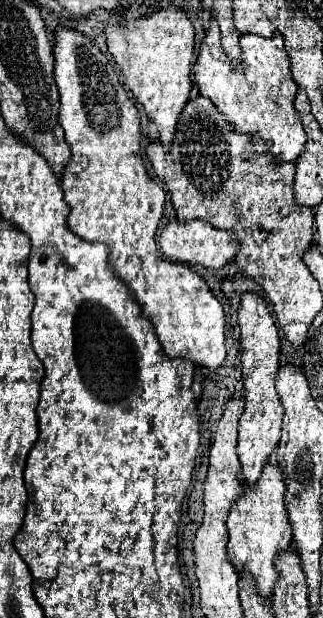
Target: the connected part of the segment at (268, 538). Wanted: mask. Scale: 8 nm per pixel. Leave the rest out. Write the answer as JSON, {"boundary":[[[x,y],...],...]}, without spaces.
{"boundary":[[[265,462],[261,478],[255,486],[243,486],[243,494],[239,496],[237,504],[231,506],[227,518],[229,530],[229,544],[227,554],[237,568],[239,574],[245,570],[255,576],[259,594],[269,602],[273,586],[277,582],[277,570],[273,566],[275,554],[279,550],[287,550],[291,544],[291,522],[285,510],[285,480],[277,462]]]}

